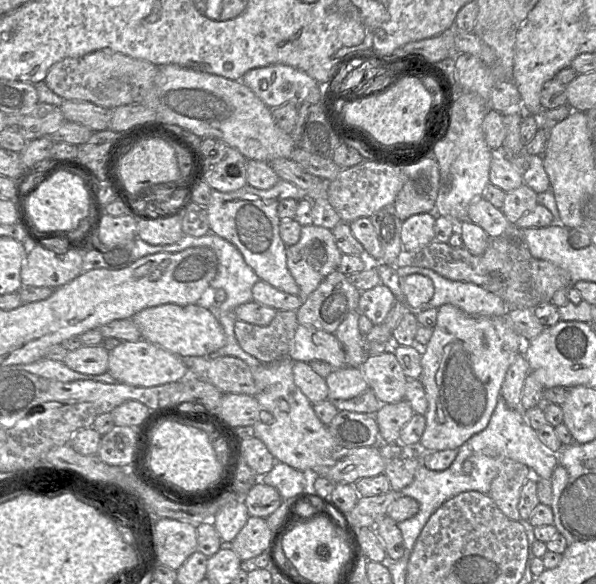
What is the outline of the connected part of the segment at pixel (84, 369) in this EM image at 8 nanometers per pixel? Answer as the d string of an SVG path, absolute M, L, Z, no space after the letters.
M96 345L69 351L64 364L82 374L100 375L108 372L108 361L109 351L102 345Z

